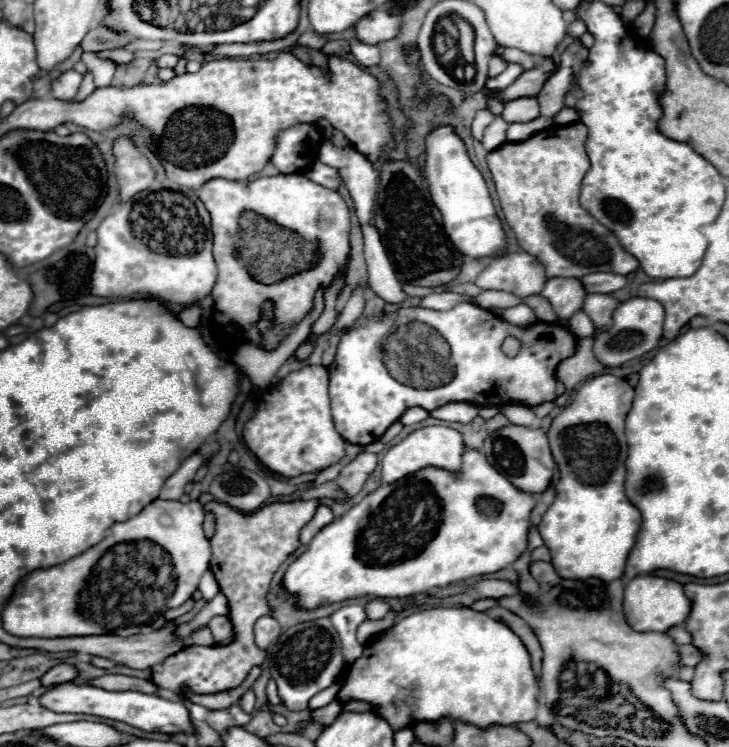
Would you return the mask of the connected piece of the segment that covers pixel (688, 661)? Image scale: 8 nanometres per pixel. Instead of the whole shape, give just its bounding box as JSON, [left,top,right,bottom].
[683,646,703,666]

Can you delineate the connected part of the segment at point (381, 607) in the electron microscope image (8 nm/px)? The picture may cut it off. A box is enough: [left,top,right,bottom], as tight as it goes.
[365,600,389,620]

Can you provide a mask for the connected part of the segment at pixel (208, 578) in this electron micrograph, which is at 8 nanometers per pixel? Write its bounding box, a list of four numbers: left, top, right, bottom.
[199,570,219,602]

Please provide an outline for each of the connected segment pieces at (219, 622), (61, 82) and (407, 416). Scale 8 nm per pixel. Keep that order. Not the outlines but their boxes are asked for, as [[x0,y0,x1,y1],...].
[[207,616,233,644],[53,70,83,100],[399,406,429,426]]

